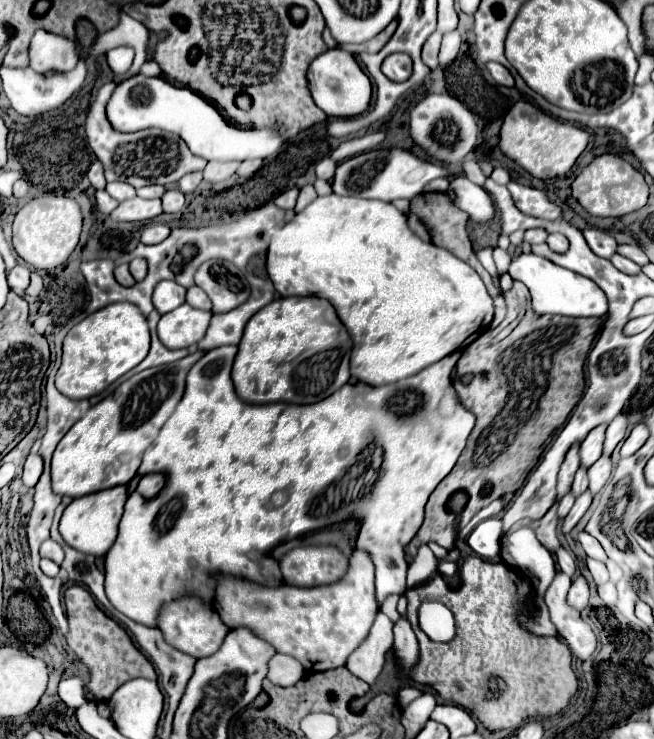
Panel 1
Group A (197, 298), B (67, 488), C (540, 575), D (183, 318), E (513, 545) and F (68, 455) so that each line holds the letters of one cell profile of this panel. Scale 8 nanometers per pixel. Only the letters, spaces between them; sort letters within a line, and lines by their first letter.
A
B F
C E
D

